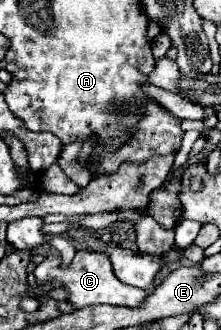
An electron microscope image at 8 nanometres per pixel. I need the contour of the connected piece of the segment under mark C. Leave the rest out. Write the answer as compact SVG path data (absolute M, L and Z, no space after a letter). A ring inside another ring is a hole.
M79 249L71 261L71 265L61 265L61 255L51 253L45 257L43 263L39 263L33 271L37 285L45 285L47 281L51 283L61 283L61 287L67 291L67 301L75 305L73 309L81 309L87 305L125 305L125 307L137 307L143 303L147 297L147 291L129 287L121 283L111 267L111 261L105 253L93 253L93 249Z

